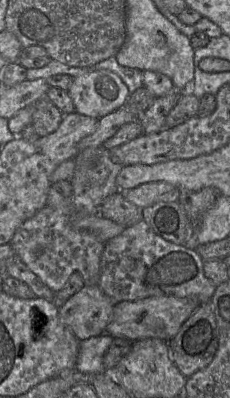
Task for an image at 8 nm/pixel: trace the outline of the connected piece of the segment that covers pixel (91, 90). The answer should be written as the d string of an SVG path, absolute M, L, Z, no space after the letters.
M96 70L73 77L67 92L76 113L97 120L125 106L131 94L122 79L109 70Z

